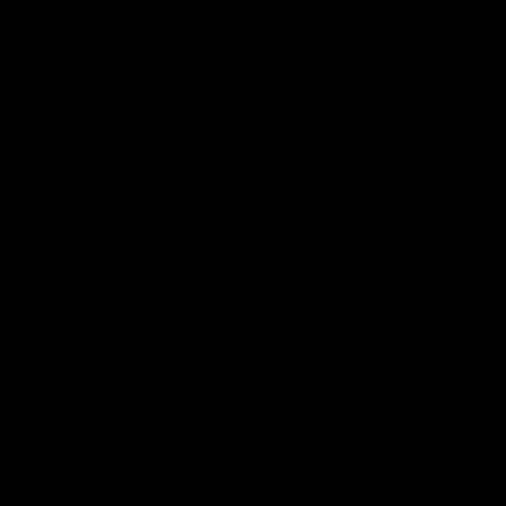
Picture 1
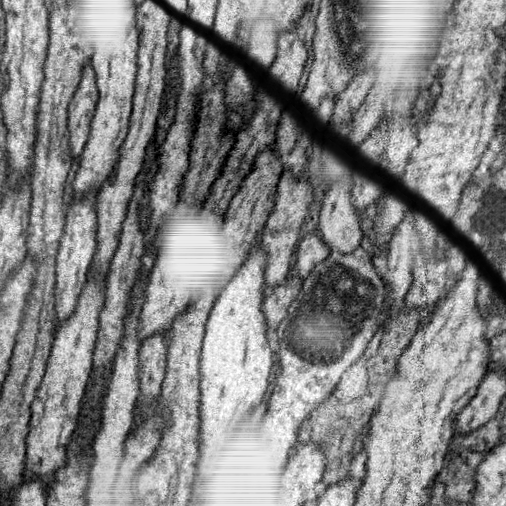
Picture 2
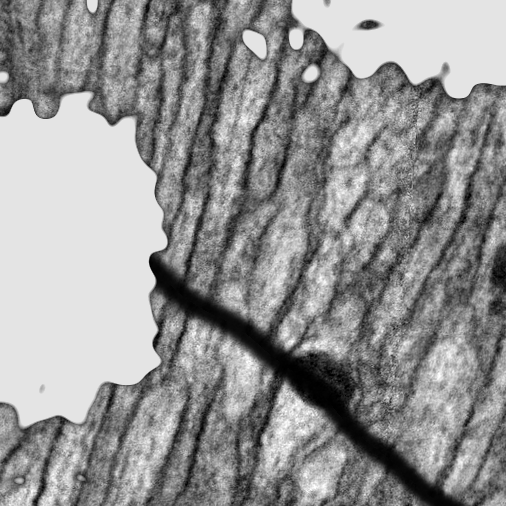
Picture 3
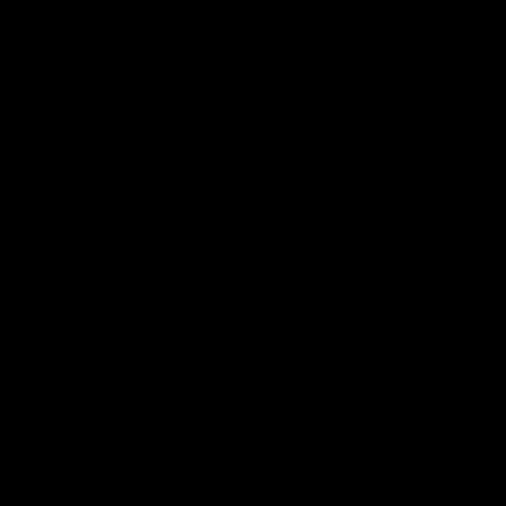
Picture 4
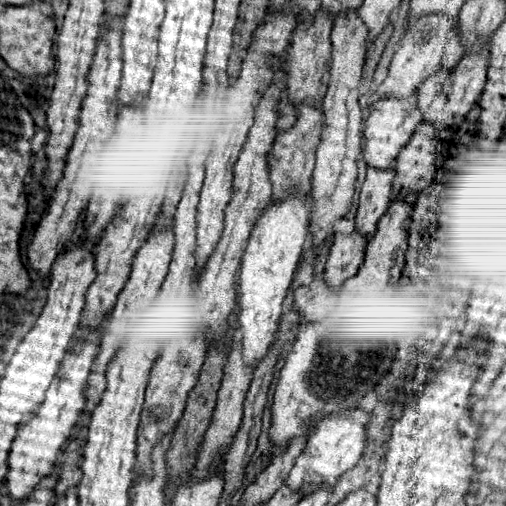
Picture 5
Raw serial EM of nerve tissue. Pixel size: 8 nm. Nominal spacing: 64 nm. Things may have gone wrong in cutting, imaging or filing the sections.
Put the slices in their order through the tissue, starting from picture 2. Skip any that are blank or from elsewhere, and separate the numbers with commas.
2, 3, 5

